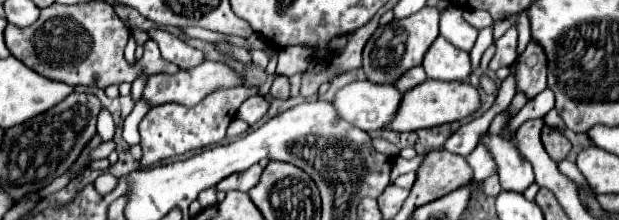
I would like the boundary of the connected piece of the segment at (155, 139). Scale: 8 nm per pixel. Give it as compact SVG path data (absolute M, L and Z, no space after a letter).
M240 87L240 89L218 89L208 99L200 101L196 107L184 107L180 103L164 103L156 105L146 113L140 121L140 145L142 145L142 159L140 165L148 167L152 163L170 159L174 155L182 155L194 149L202 149L208 145L218 145L226 137L228 125L236 119L238 107L248 99L258 95L258 87Z

